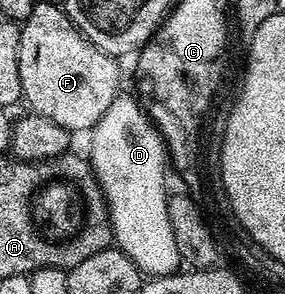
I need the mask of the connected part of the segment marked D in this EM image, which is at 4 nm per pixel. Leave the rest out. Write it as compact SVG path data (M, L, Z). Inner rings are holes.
M119 94L104 110L100 122L89 129L90 154L88 161L97 187L102 187L106 208L110 211L108 227L112 240L132 260L138 271L147 277L172 276L180 268L180 257L176 250L176 238L172 238L172 222L168 222L168 191L166 192L166 168L168 172L168 149L162 133L152 123L151 117L126 94Z

